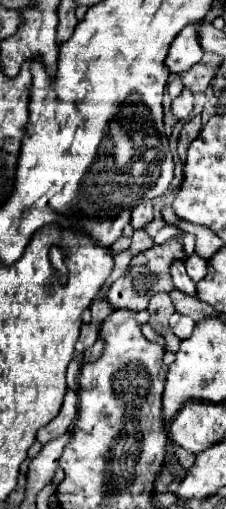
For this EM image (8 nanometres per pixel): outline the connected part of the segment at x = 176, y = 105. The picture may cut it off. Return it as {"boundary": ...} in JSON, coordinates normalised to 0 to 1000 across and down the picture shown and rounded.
{"boundary":[[[814,173],[814,177],[796,181],[796,189],[779,189],[779,193],[761,196],[761,224],[770,224],[788,236],[832,232],[841,220],[850,220],[850,200],[858,200],[850,181],[841,181],[832,173]]]}

